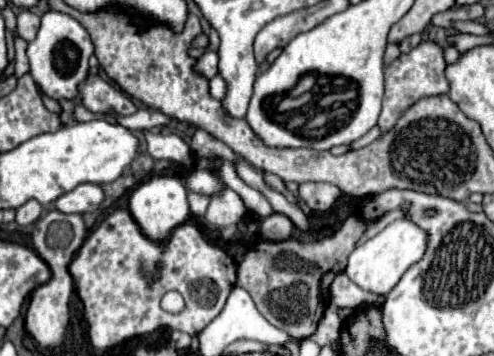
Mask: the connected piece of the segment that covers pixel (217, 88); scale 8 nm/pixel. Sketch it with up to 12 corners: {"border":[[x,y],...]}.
{"border":[[220,75],[210,79],[214,99],[224,99],[226,81]]}

